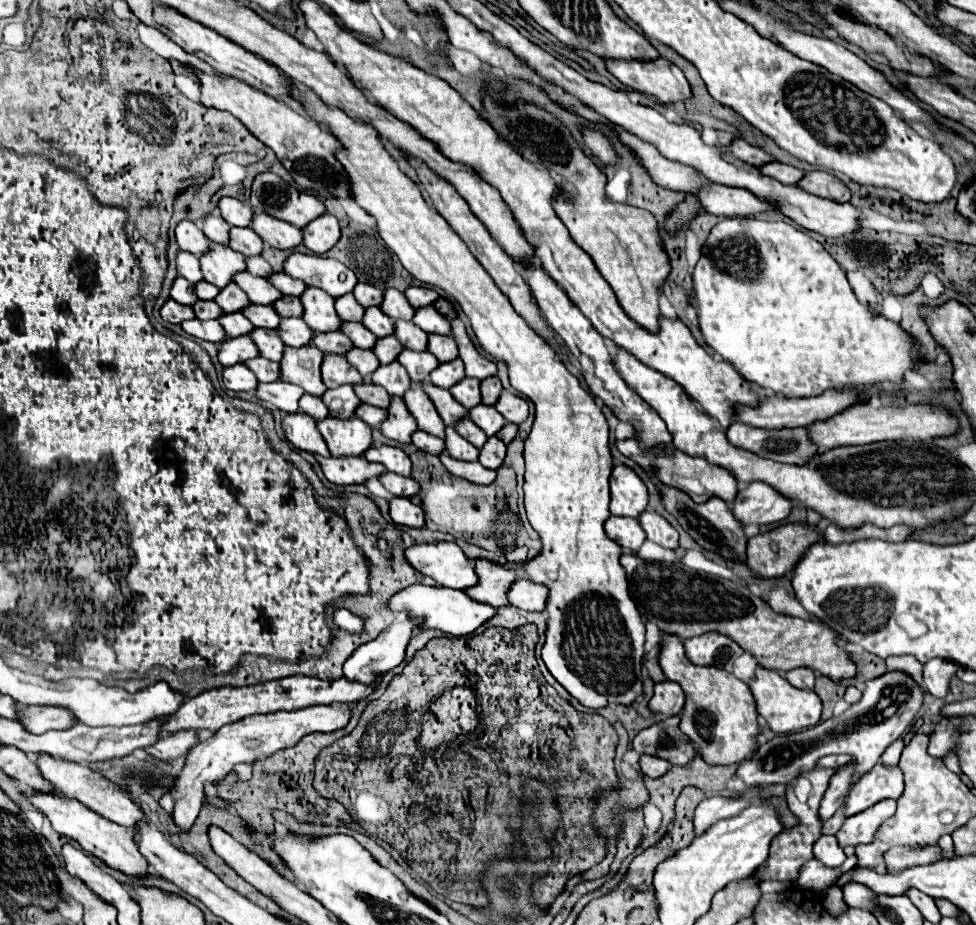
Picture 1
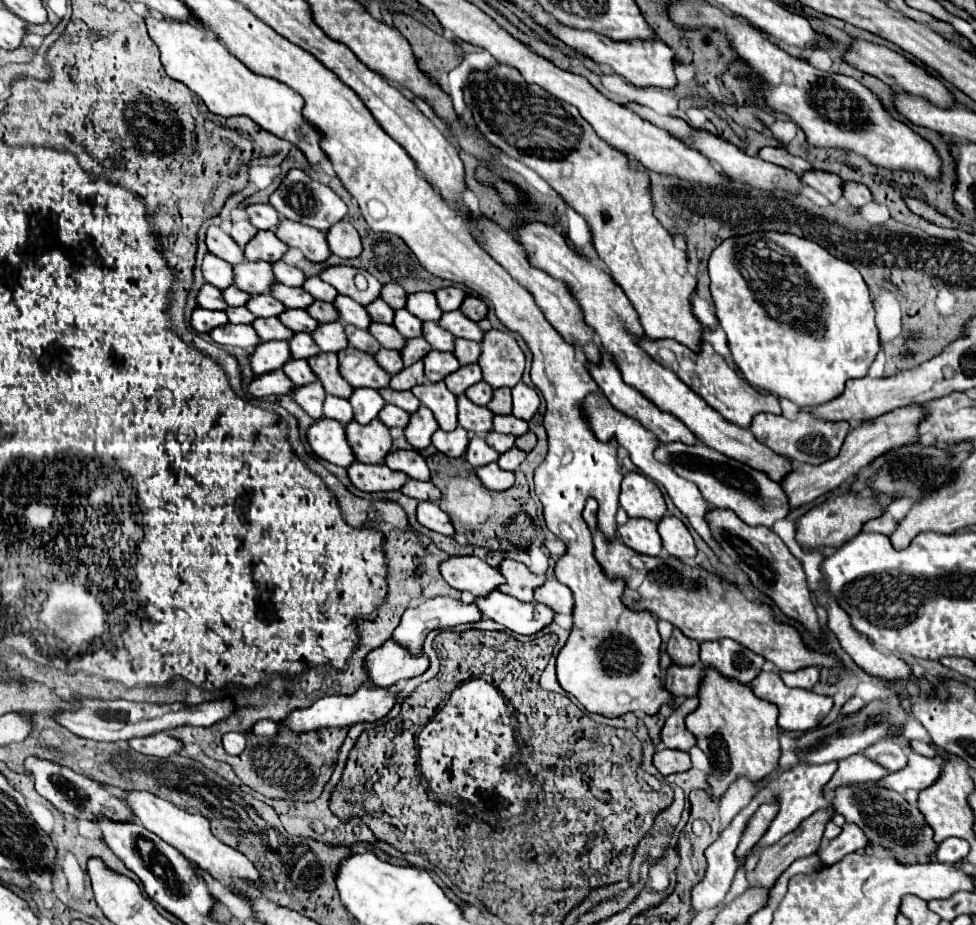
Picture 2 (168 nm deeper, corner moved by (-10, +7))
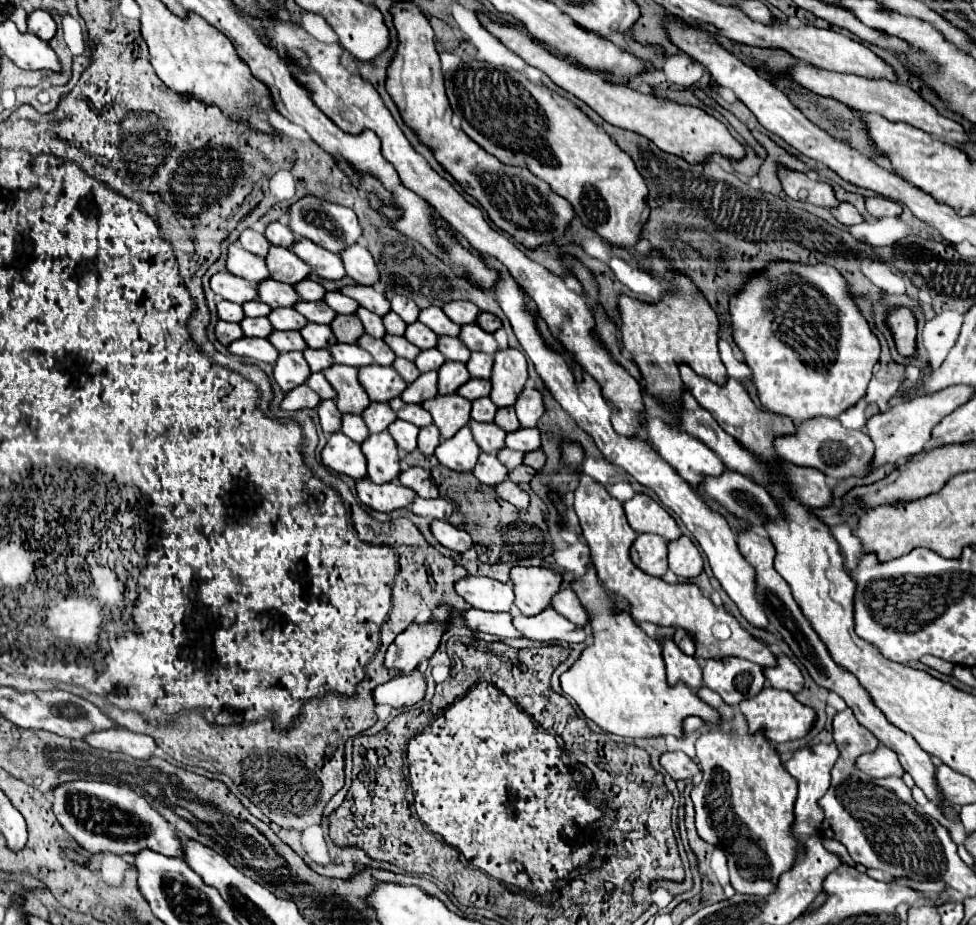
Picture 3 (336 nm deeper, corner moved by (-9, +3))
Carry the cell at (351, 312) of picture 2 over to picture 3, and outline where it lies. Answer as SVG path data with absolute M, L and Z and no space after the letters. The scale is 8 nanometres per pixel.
M359 307L359 309L355 311L355 315L361 319L363 329L365 329L367 335L371 335L371 337L375 337L375 339L381 339L381 337L385 335L385 327L381 325L381 317L377 317L375 313L371 313L371 311L365 309L365 307Z

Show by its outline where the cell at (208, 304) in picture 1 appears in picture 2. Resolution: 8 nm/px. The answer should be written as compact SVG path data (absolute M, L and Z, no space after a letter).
M228 307L226 315L230 319L230 323L244 323L244 325L252 325L256 321L256 317L246 309L246 307Z

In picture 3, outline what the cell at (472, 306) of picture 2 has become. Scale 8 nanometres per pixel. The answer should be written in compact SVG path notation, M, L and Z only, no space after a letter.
M479 313L479 317L477 317L475 323L477 323L481 329L485 329L487 333L493 333L495 329L501 327L501 321L499 321L493 313Z

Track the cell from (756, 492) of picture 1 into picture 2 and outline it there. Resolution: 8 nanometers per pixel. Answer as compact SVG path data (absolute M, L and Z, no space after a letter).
M908 405L908 407L902 407L902 409L890 411L890 413L882 415L882 417L860 421L848 433L840 455L834 457L832 461L826 461L822 465L796 463L796 471L786 475L784 481L782 481L782 489L786 491L786 495L790 499L790 505L792 507L800 507L804 503L812 503L820 495L830 493L836 487L840 487L844 481L854 479L858 475L860 467L864 467L870 461L874 461L874 457L880 457L882 453L888 453L890 449L898 449L898 447L908 445L908 443L916 443L918 437L920 437L918 425L922 423L922 419L926 419L926 415L928 415L928 411L924 409L924 405Z

